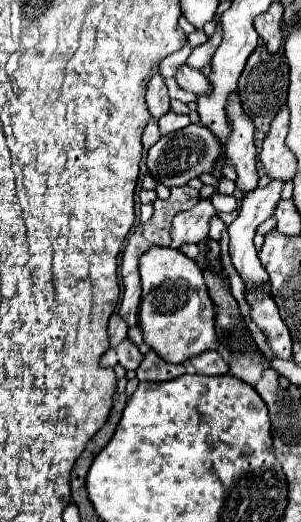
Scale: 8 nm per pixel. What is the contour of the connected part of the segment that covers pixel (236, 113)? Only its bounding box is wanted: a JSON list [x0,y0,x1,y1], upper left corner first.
[226,93,258,195]

